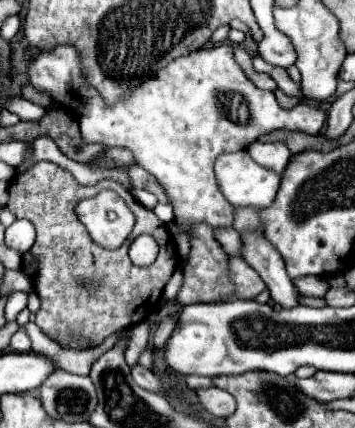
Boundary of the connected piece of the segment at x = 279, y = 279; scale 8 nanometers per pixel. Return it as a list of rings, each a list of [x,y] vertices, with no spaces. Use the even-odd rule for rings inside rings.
[[[240,235],[242,237],[242,259],[258,271],[262,281],[268,285],[272,293],[272,301],[282,307],[298,305],[298,291],[288,277],[282,257],[274,249],[274,245],[264,235]]]

